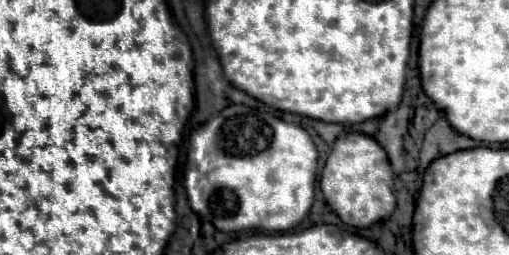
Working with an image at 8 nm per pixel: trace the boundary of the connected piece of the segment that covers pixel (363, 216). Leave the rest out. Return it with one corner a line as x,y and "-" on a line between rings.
347,133
335,141
321,175
321,191
343,223
365,229
387,219
395,209
395,193
391,187
393,171
387,153
375,143
375,139
359,133

